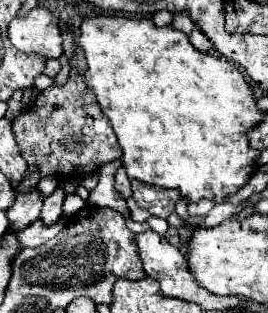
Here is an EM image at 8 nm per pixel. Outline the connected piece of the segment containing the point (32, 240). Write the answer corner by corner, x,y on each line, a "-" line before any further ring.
64,213
64,215
60,215
60,219
52,227
44,225
42,219
36,219
36,223
32,223
30,227
26,227
24,231
18,231
16,233
18,235
18,241
20,241
22,247
40,247
48,239
56,237
60,233
60,229
64,229
68,225
68,219
70,217

